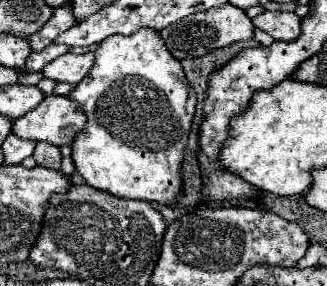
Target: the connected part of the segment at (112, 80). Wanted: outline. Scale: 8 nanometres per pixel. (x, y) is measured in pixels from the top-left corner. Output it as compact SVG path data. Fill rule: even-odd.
M140 29L132 35L106 37L94 53L92 69L68 97L76 101L86 115L86 125L74 135L70 147L76 171L88 185L106 189L118 197L158 201L162 205L180 197L180 161L194 117L196 93L186 81L180 61L170 55L156 29Z

